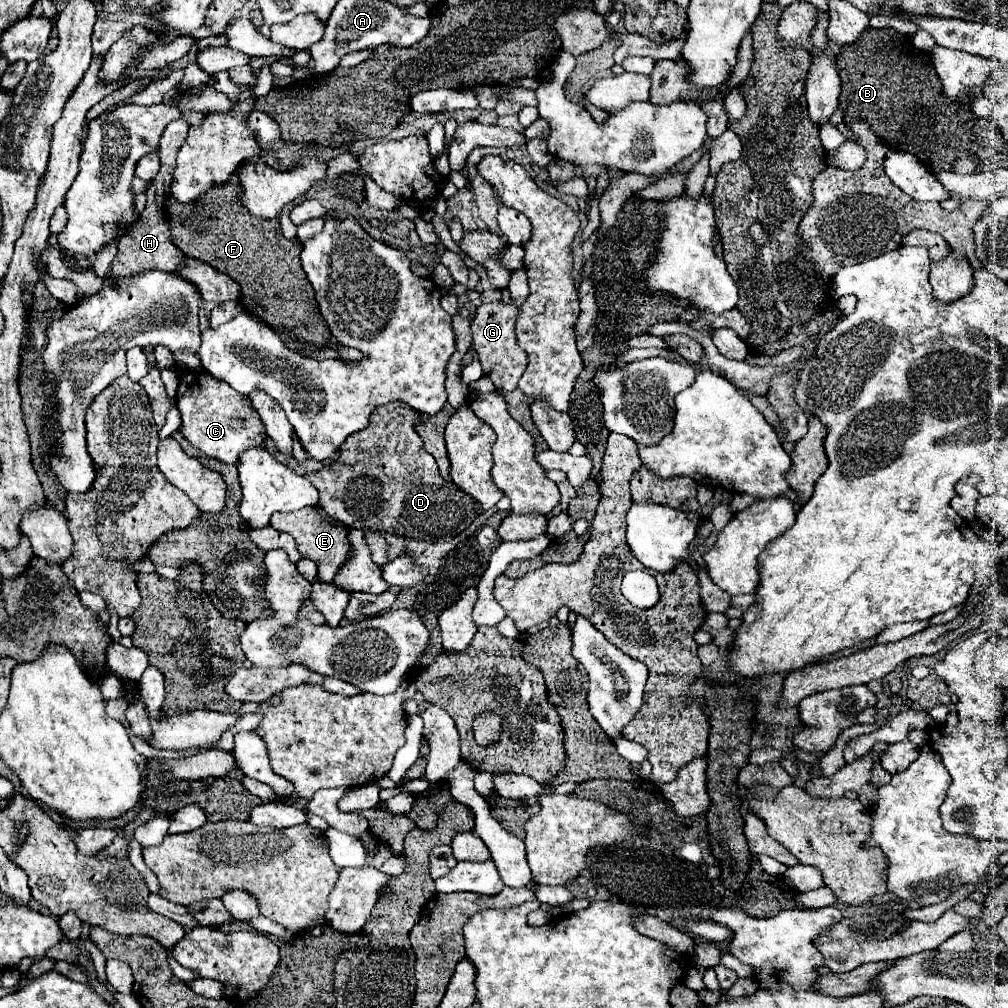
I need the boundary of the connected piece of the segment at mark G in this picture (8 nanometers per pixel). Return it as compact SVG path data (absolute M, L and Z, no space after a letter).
M489 302L481 304L471 318L471 348L477 352L479 362L483 366L485 376L489 376L497 388L497 392L509 392L517 388L517 382L521 374L527 368L527 354L515 340L515 320L517 320L517 308L513 302Z

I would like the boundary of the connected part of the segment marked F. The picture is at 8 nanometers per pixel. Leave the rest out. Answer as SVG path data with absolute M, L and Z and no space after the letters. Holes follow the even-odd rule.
M235 172L229 182L211 188L205 196L191 204L167 200L165 214L169 218L167 224L171 230L171 242L185 256L199 258L231 276L241 286L239 304L245 312L261 318L271 328L283 330L301 344L309 344L313 348L327 346L331 332L319 312L315 290L305 280L305 272L299 262L303 244L299 240L283 238L279 220L253 218L239 204L239 198L241 186ZM195 209L197 213L193 212ZM188 215L190 219L185 220Z

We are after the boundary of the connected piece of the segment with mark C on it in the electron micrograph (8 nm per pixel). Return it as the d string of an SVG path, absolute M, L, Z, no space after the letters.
M155 346L155 358L159 368L175 370L179 376L177 386L177 408L181 412L181 434L185 440L209 458L225 464L239 464L239 454L251 446L265 446L265 424L255 412L249 396L241 396L223 380L213 378L205 370L179 370L171 352L163 346Z

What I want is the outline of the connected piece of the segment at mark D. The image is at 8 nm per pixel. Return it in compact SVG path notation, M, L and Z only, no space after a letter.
M389 402L371 414L371 422L365 430L359 430L341 444L339 458L319 472L305 478L319 490L319 506L349 528L387 532L427 542L449 542L461 534L477 516L481 506L465 496L453 482L445 482L439 474L435 458L423 448L423 440L415 432L417 412L403 402Z

